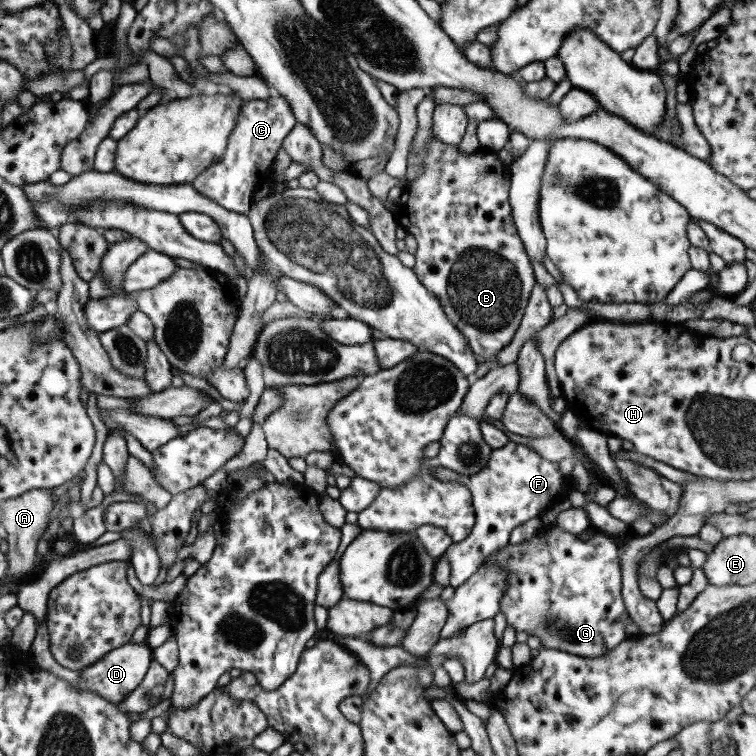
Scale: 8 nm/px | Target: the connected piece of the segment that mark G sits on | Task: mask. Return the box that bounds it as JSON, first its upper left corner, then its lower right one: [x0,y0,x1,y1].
[479,523,628,658]

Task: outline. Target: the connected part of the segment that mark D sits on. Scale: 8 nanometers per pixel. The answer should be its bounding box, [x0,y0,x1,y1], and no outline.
[75,640,152,704]

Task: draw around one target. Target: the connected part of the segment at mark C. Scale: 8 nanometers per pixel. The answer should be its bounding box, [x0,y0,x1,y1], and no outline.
[191,95,295,216]

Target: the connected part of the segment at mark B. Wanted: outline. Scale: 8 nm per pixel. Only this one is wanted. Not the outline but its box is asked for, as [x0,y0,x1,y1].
[392,135,536,358]

